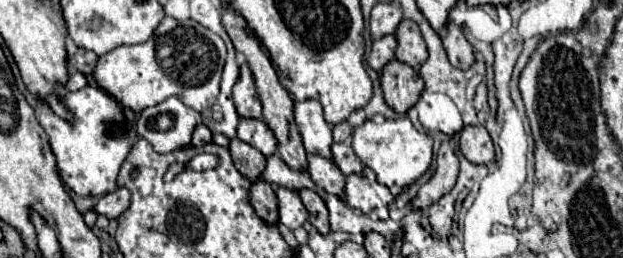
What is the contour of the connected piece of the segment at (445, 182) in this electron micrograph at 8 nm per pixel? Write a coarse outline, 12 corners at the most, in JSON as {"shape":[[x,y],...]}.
{"shape":[[445,140],[437,152],[437,170],[421,186],[413,208],[427,208],[449,192],[459,160]]}

